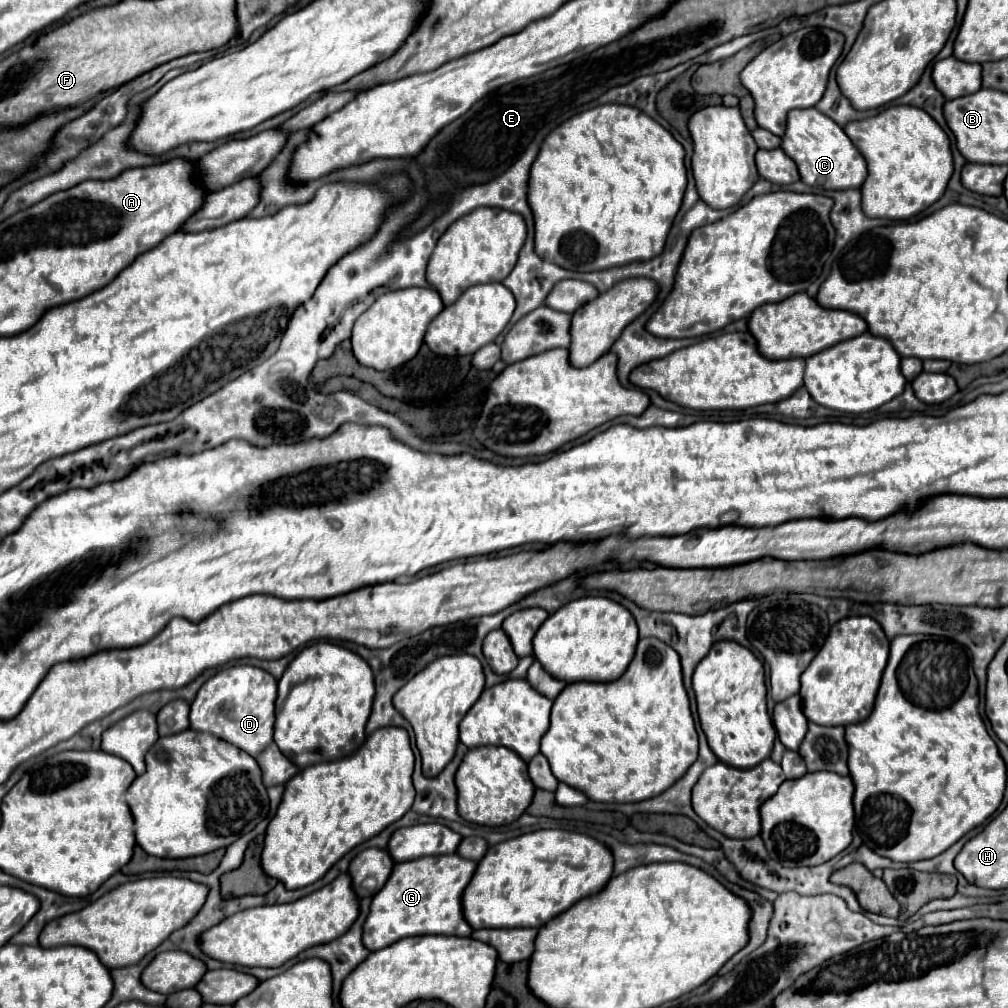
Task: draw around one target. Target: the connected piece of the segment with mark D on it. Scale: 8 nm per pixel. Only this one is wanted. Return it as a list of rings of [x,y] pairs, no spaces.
[[[250,665],[226,667],[200,687],[192,703],[190,727],[194,731],[206,731],[216,737],[222,737],[224,741],[234,743],[252,757],[258,757],[258,753],[262,753],[262,749],[266,749],[266,745],[272,743],[276,721],[276,693],[278,681],[270,673]]]

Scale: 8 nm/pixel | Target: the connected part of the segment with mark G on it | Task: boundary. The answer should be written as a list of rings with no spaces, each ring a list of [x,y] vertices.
[[[454,855],[420,857],[396,863],[382,891],[372,899],[370,915],[364,923],[364,945],[370,951],[384,949],[398,939],[412,935],[458,935],[470,937],[474,931],[462,913],[462,893],[476,871],[476,861]]]

